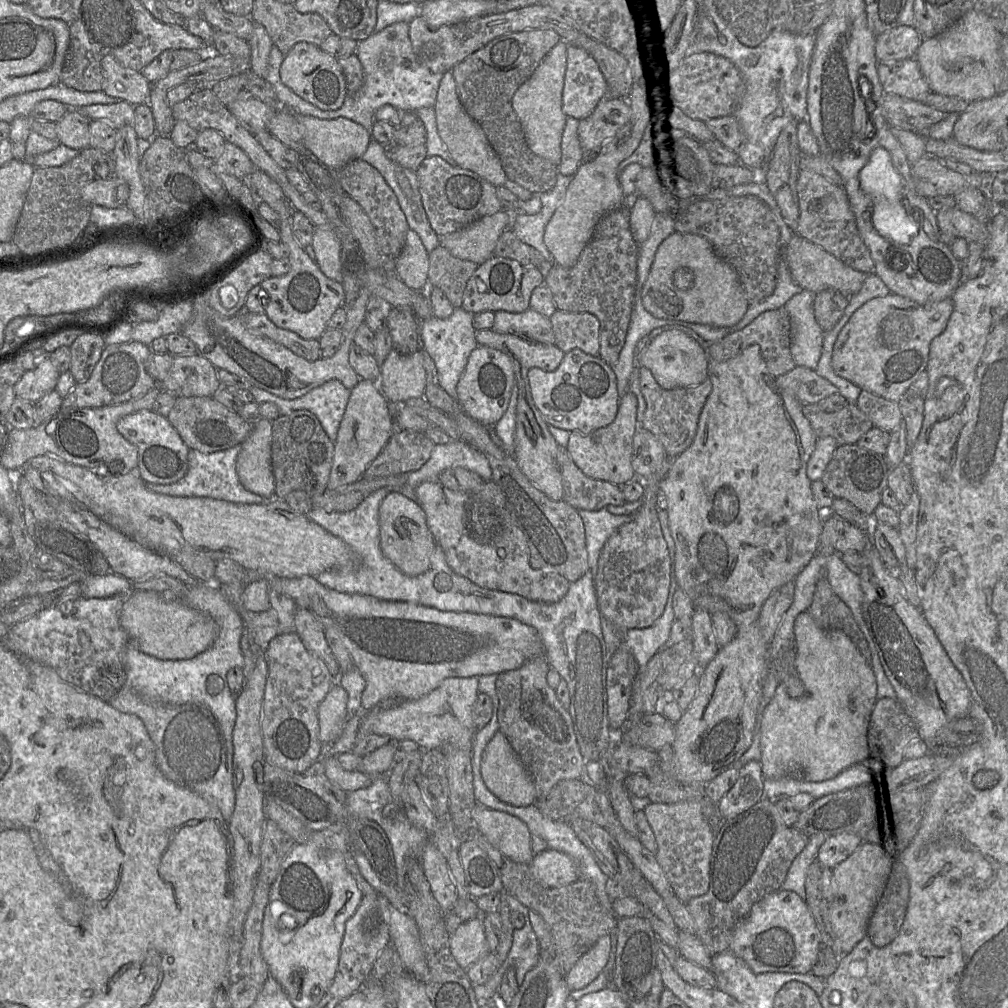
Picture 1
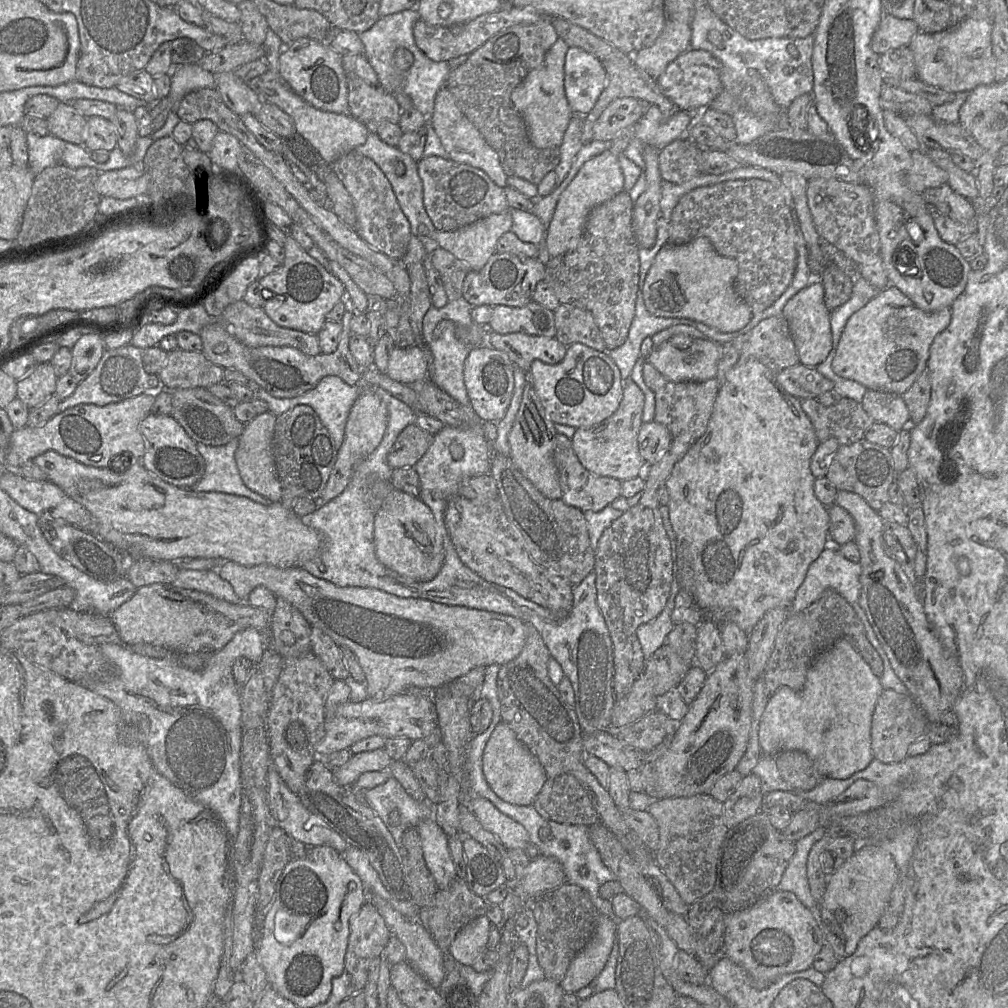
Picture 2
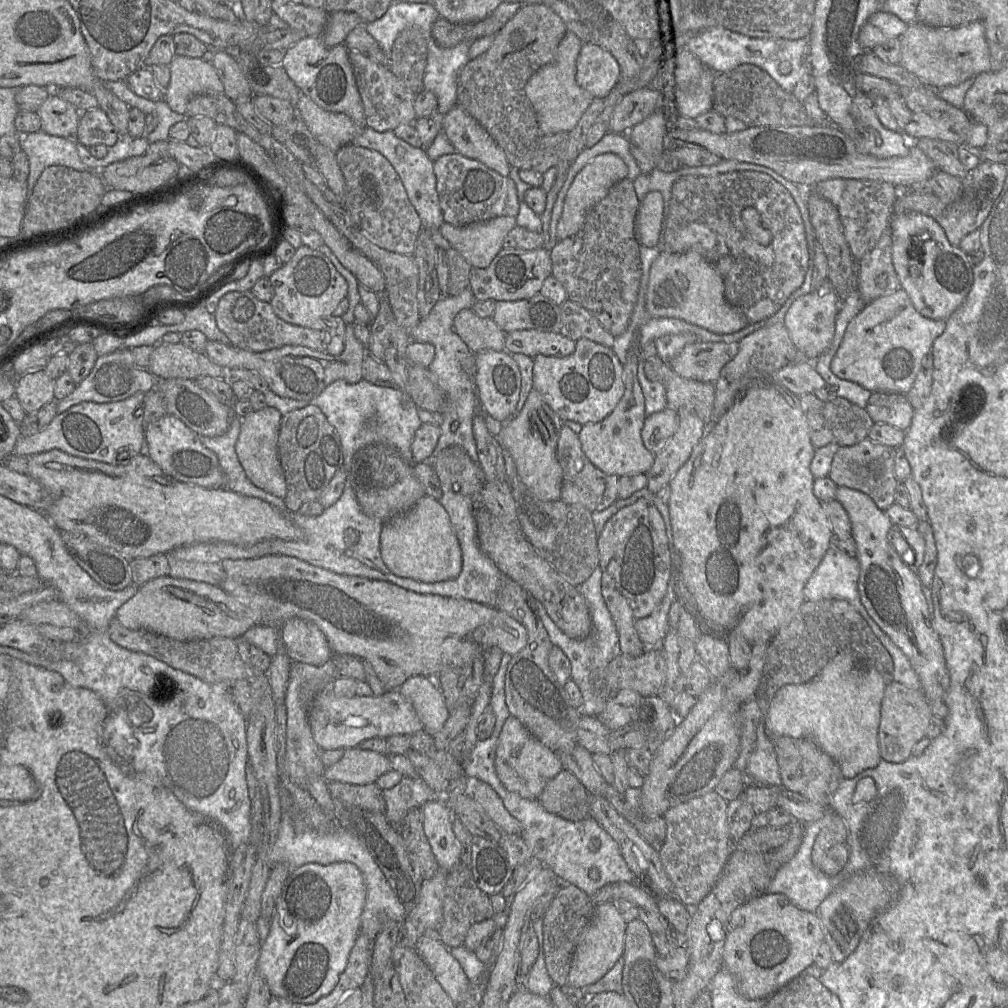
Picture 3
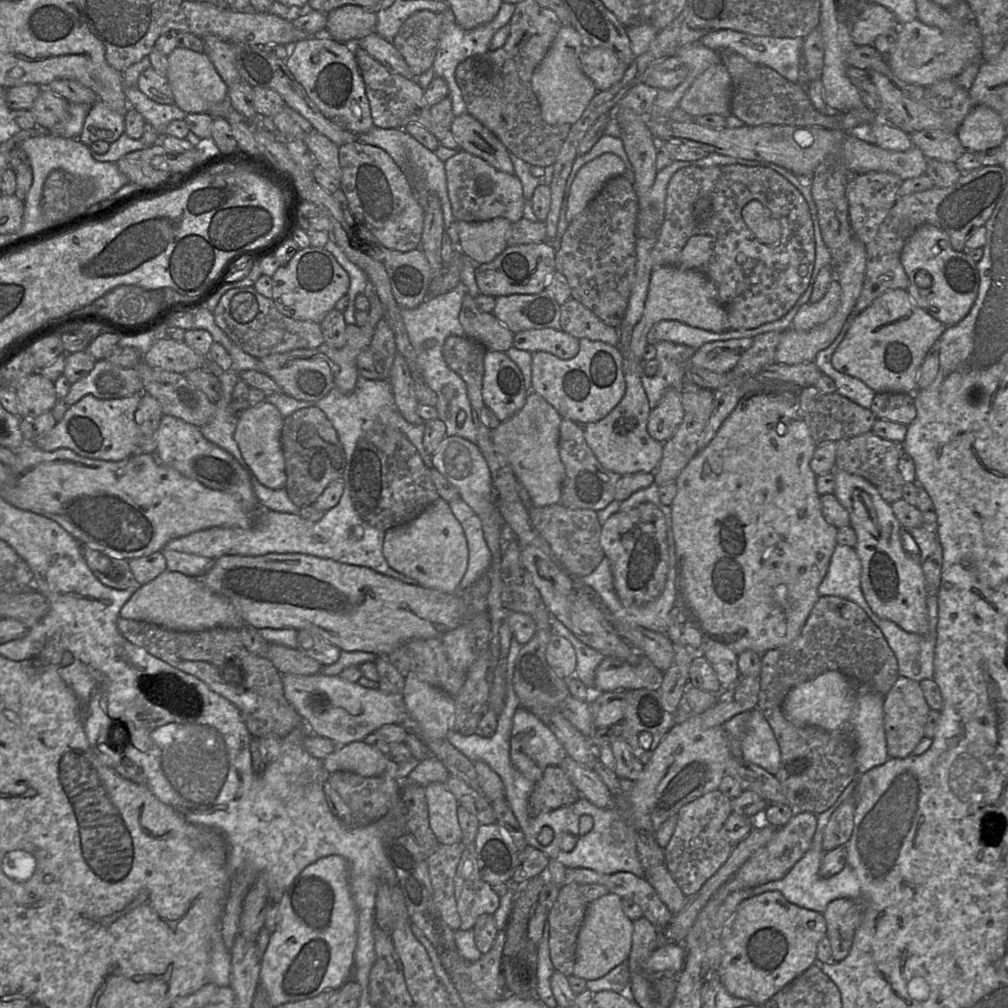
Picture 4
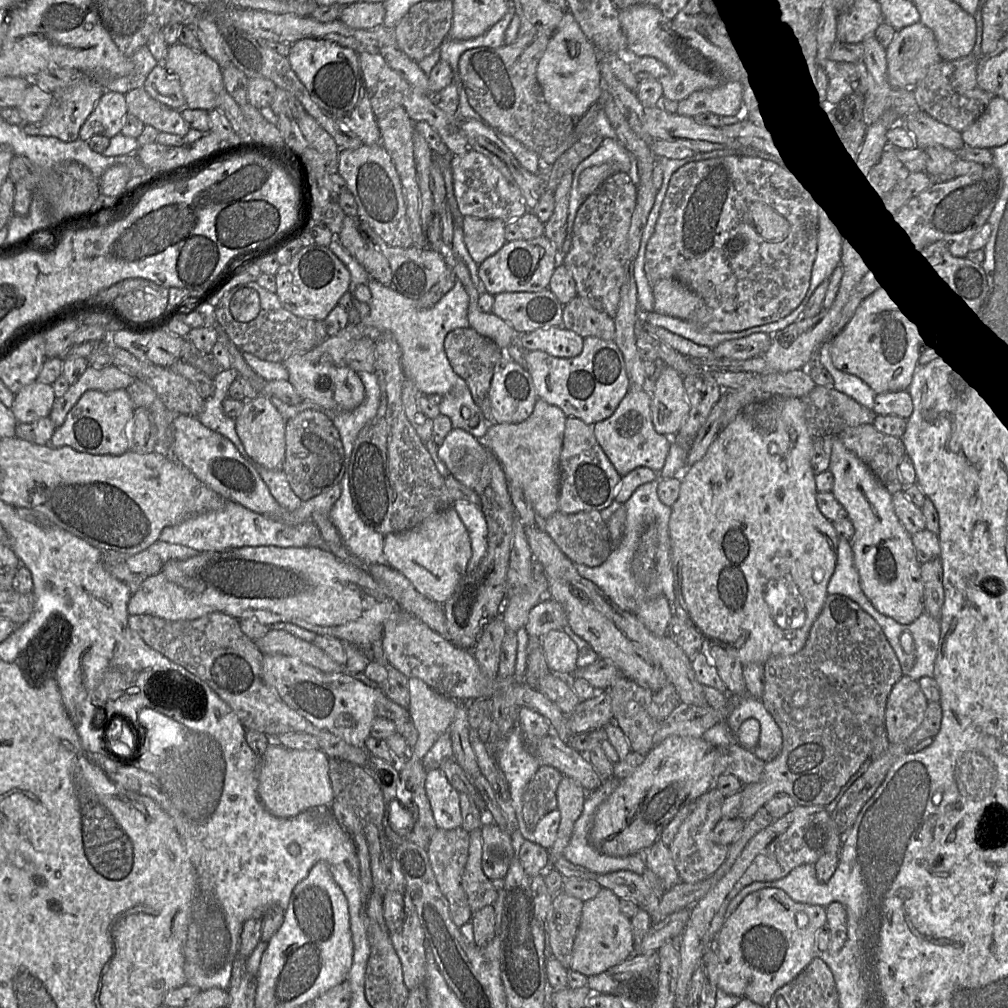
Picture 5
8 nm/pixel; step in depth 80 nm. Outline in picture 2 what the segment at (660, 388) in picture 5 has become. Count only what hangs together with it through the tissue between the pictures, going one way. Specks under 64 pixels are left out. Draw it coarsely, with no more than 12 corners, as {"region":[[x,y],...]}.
{"region":[[654,420],[642,423],[638,449],[647,466],[662,457],[673,436]]}

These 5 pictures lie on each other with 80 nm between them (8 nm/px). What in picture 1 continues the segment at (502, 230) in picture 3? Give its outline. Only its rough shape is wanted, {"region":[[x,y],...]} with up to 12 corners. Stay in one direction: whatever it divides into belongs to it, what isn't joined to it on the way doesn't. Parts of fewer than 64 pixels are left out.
{"region":[[500,210],[439,236],[456,258],[482,264],[511,227]]}

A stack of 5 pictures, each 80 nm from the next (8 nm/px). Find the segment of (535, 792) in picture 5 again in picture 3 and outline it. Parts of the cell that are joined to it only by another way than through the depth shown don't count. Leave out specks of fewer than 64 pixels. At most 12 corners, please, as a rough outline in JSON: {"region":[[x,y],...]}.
{"region":[[568,770],[547,781],[537,797],[571,821],[590,816],[589,793]]}

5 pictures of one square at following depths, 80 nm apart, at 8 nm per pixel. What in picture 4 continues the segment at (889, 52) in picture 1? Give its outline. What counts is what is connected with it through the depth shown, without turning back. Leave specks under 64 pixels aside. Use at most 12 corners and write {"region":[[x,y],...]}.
{"region":[[869,2],[854,23],[856,45],[898,27],[891,11]]}

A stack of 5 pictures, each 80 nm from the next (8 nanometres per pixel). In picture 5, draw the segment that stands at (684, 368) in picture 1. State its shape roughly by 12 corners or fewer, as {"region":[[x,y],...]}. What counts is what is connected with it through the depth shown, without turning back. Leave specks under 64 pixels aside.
{"region":[[759,332],[721,342],[716,357],[745,360],[763,356],[772,335]]}

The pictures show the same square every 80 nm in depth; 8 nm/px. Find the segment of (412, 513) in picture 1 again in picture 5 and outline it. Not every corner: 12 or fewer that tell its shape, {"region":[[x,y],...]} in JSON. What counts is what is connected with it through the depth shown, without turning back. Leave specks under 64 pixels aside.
{"region":[[450,506],[384,536],[388,565],[443,605],[471,543]]}

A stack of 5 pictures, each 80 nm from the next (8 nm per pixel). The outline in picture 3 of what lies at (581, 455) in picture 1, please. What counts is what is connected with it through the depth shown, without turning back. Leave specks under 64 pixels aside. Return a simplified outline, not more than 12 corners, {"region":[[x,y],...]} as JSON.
{"region":[[638,340],[623,369],[615,409],[579,432],[587,458],[606,474],[646,474],[645,399]]}

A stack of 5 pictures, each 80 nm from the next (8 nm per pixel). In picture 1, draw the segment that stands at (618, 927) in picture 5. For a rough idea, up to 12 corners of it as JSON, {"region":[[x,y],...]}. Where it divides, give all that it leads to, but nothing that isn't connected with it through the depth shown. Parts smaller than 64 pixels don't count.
{"region":[[610,934],[600,937],[564,977],[569,992],[602,973]]}

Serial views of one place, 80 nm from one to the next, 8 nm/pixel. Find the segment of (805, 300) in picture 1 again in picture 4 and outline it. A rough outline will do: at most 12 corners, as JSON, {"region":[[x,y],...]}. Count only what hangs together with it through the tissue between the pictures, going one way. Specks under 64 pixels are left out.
{"region":[[830,282],[825,296],[806,303],[791,328],[807,331],[826,322],[841,299],[841,286]]}

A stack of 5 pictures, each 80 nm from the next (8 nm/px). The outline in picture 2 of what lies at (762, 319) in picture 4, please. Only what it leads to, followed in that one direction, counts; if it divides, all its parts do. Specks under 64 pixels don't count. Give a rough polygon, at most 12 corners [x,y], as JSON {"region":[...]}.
{"region":[[775,185],[698,187],[668,242],[706,237],[753,315],[791,283],[796,234]]}

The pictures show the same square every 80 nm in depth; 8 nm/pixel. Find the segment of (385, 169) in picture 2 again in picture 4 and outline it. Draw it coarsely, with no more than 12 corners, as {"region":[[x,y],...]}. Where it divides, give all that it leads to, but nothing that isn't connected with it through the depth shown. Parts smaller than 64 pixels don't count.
{"region":[[373,127],[355,140],[383,149],[410,180],[438,197],[458,246],[444,162],[404,129]]}

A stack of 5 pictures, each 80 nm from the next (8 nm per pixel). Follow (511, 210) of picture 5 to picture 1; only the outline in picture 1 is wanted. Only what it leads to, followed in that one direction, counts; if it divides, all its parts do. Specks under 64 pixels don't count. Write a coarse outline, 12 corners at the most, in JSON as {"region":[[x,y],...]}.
{"region":[[439,156],[415,172],[438,236],[502,210],[494,185]]}

